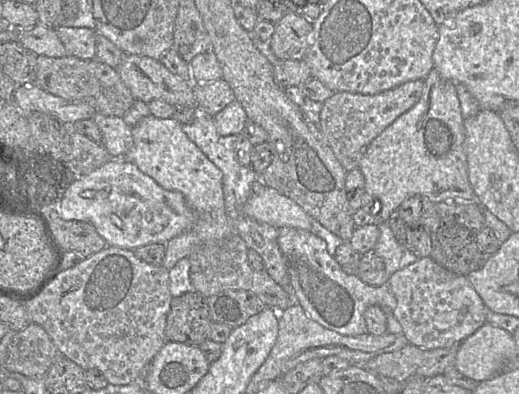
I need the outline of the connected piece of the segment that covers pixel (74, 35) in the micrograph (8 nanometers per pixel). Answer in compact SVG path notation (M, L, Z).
M61 26L56 31L67 55L84 60L96 59L96 30Z

